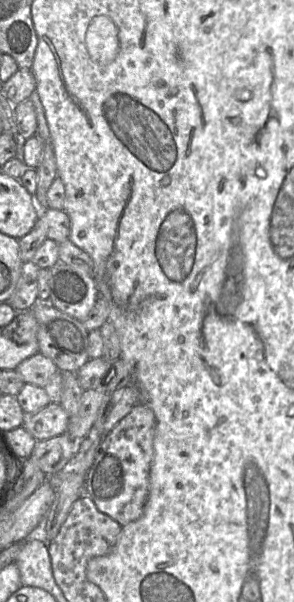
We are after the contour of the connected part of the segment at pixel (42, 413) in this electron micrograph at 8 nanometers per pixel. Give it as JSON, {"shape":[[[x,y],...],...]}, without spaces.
{"shape":[[[49,403],[42,410],[25,414],[24,427],[37,441],[66,434],[69,415],[60,403]]]}

